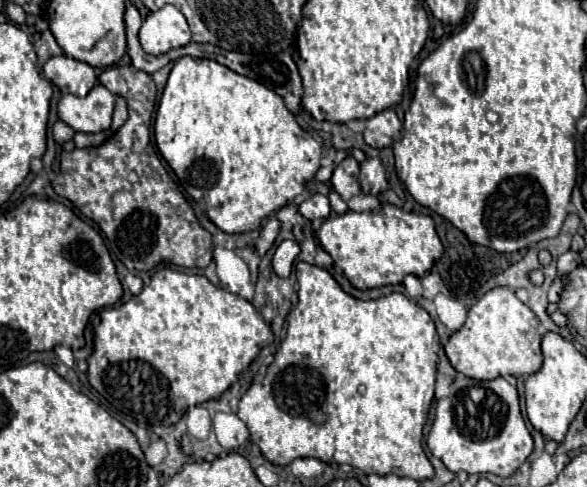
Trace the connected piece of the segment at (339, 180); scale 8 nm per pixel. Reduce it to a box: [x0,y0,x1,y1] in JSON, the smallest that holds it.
[331,158,361,202]

